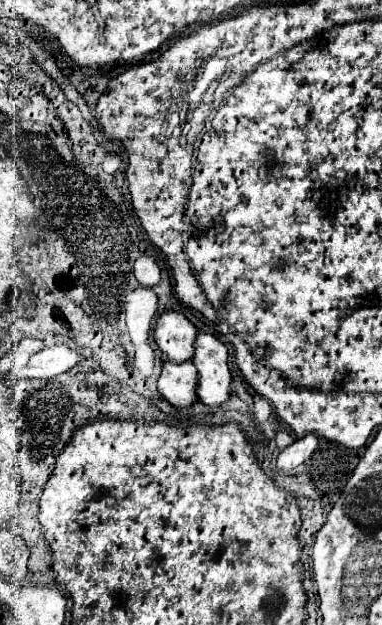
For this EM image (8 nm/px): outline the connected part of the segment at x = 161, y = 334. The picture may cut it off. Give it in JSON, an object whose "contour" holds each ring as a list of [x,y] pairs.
{"contour":[[[161,313],[155,325],[155,343],[163,355],[173,363],[185,363],[193,359],[193,347],[197,341],[195,325],[181,313]]]}

